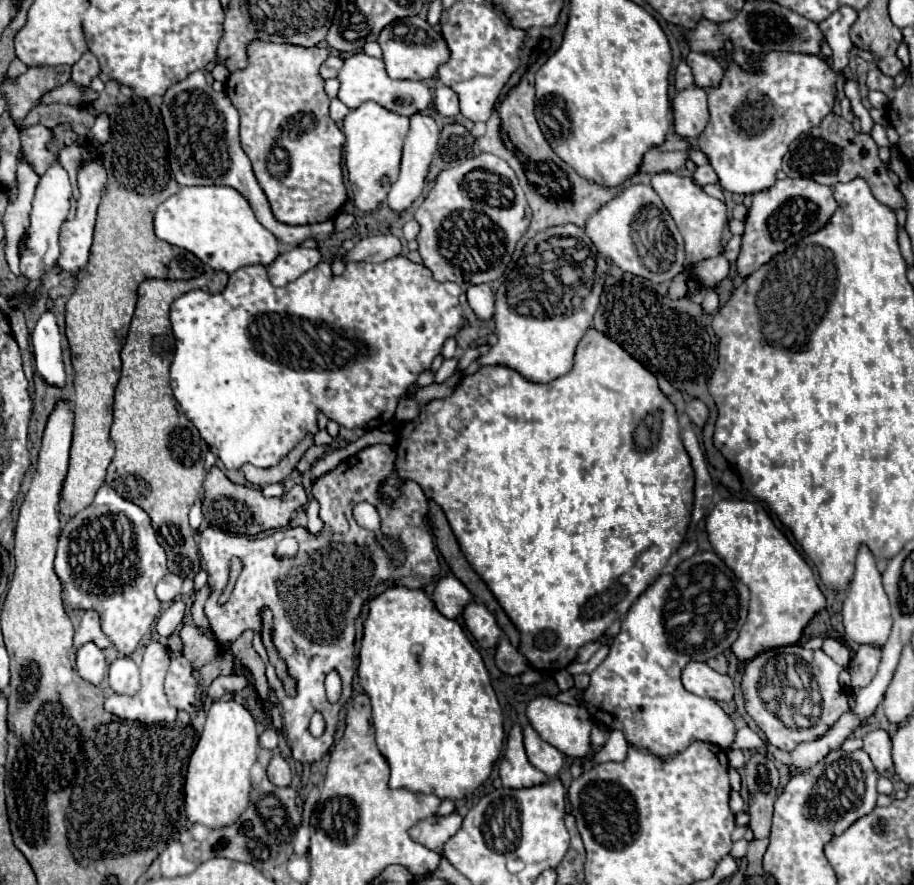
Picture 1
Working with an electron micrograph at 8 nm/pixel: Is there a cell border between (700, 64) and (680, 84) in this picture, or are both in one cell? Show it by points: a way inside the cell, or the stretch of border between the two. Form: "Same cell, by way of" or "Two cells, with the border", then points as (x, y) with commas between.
Two cells, with the border (685, 58), (686, 61), (689, 63), (691, 70), (693, 71), (694, 85)

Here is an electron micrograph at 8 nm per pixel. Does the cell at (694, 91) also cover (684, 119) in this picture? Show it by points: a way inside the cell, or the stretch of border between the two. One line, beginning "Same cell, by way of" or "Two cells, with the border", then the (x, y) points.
Same cell, by way of (691, 105)

